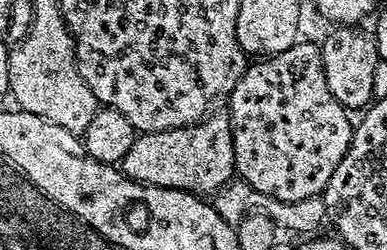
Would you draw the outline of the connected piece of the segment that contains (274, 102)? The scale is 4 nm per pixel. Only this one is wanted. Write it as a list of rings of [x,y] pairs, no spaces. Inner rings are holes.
[[[298,41],[285,52],[268,55],[252,62],[241,81],[237,81],[237,85],[231,91],[229,102],[238,178],[266,195],[268,199],[276,199],[282,203],[322,196],[323,190],[329,185],[329,177],[333,177],[333,169],[341,165],[349,149],[353,119],[347,108],[339,104],[337,97],[329,93],[329,81],[325,81],[320,44]]]

